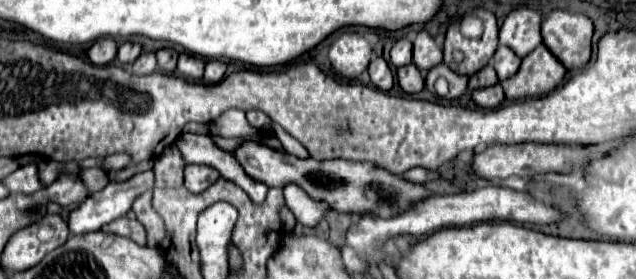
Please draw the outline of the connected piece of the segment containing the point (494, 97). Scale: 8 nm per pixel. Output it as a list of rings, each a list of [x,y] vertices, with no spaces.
[[[495,84],[493,88],[483,88],[483,90],[471,92],[471,98],[481,108],[497,108],[505,100],[505,94],[503,94],[501,86]]]

